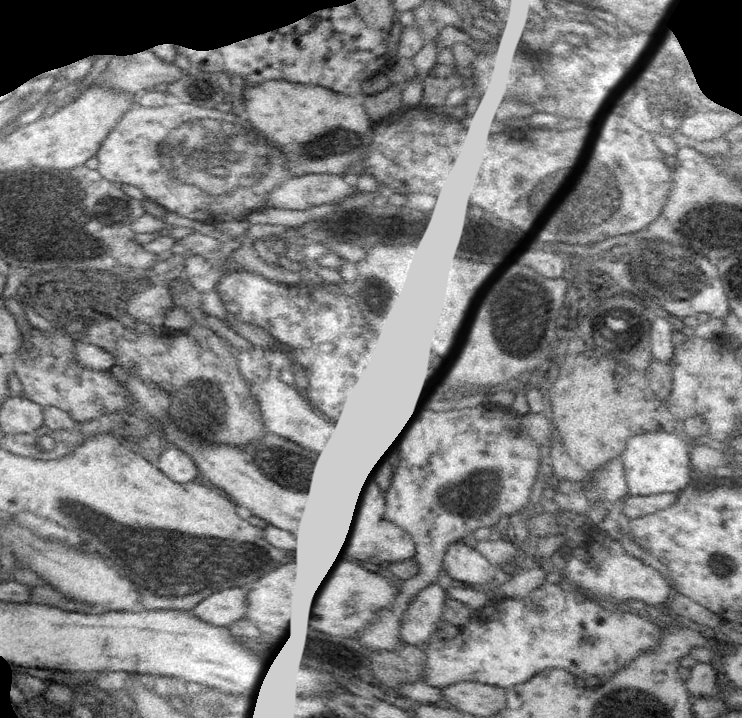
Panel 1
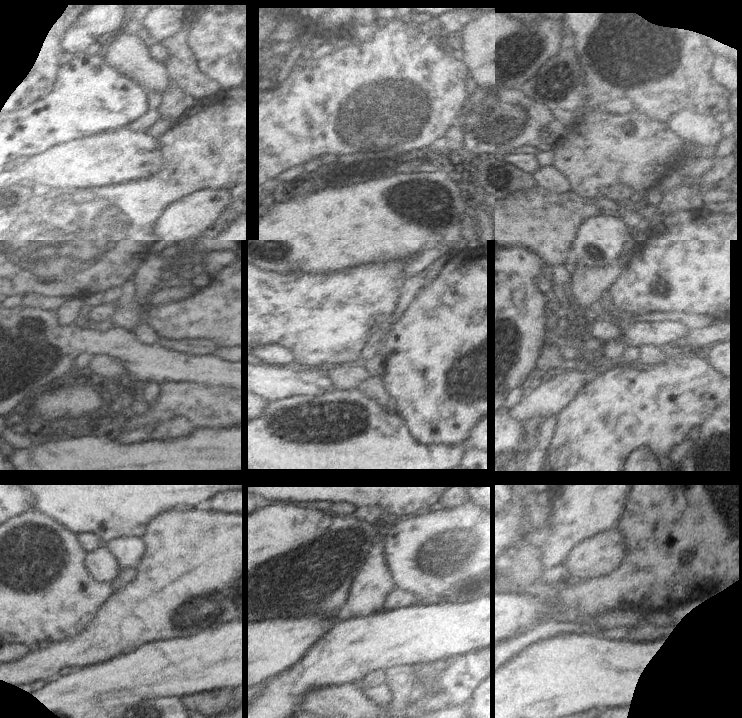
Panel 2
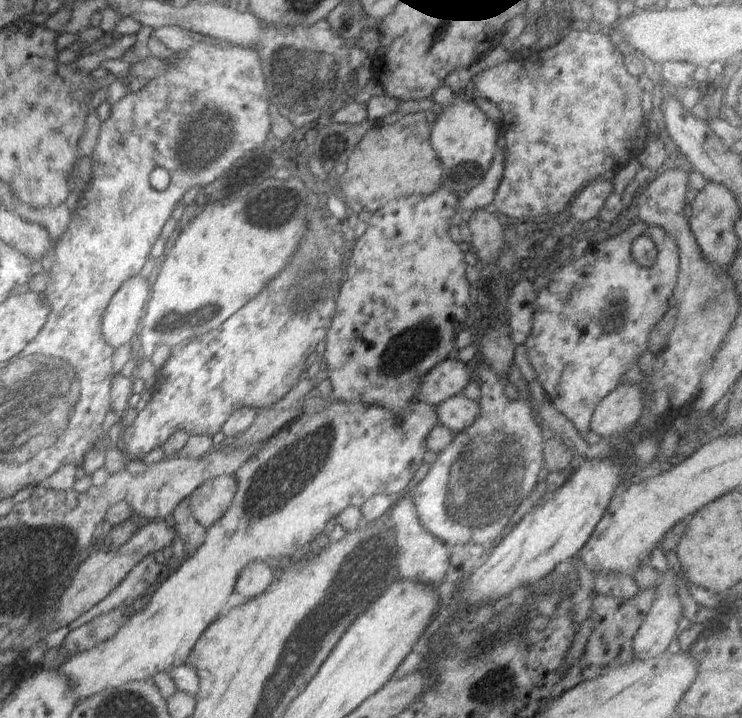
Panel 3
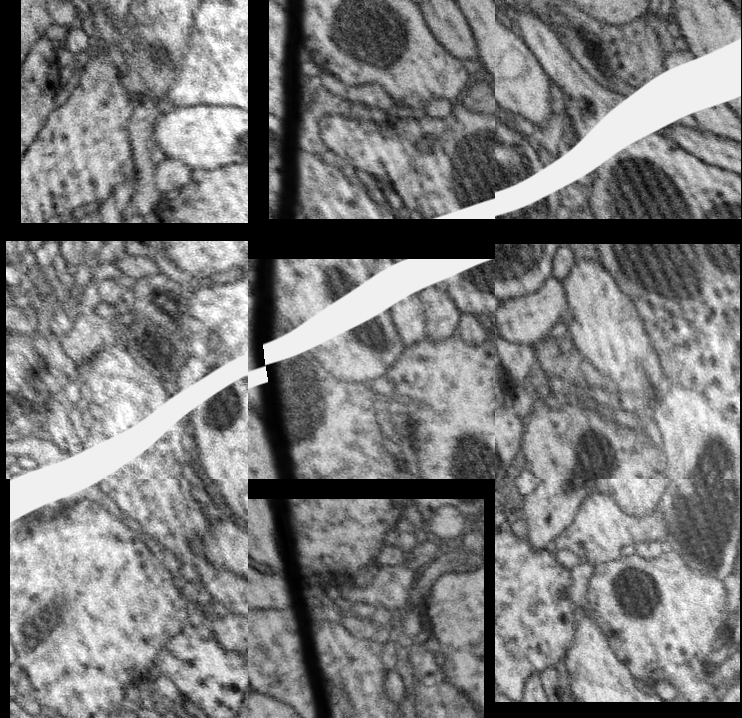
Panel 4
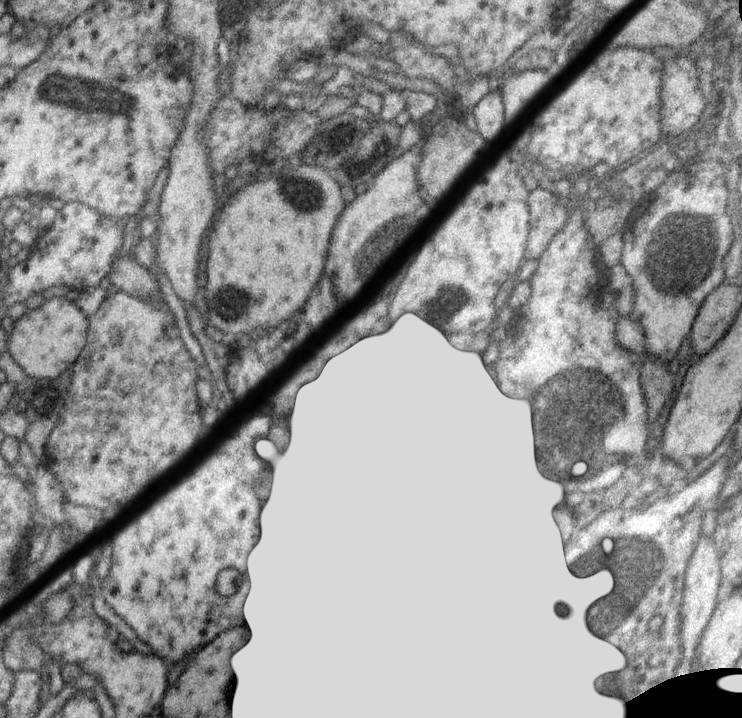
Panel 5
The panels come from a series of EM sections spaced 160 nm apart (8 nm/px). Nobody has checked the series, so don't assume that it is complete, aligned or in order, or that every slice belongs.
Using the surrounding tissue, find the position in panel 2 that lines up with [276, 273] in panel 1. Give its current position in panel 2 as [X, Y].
[190, 296]

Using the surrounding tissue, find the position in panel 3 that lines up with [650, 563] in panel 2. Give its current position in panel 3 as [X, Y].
[654, 404]

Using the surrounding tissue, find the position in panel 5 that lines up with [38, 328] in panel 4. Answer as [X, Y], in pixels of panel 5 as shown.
[330, 46]

